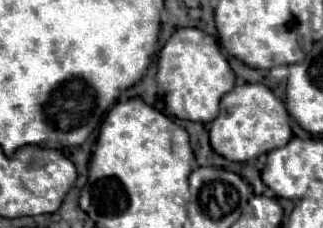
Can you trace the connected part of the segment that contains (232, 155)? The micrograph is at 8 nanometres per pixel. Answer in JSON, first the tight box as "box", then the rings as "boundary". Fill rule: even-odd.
{"box":[210,83,292,163],"boundary":[[[246,83],[234,87],[220,101],[220,113],[210,127],[212,149],[228,161],[244,163],[262,153],[278,149],[292,139],[290,115],[284,103],[262,83]]]}

